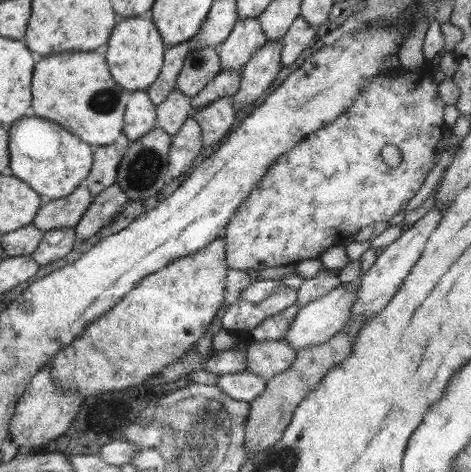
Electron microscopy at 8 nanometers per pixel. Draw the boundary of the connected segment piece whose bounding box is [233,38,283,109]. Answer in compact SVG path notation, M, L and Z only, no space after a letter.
M282 39L268 40L256 49L252 58L243 67L242 84L233 97L235 107L244 108L254 103L270 87L283 67L281 63Z

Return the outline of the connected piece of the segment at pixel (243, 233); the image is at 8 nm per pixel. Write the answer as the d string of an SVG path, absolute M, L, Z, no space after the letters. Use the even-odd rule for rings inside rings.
M424 64L422 67L414 67L411 69L382 69L372 81L368 81L365 88L359 92L358 97L353 101L352 105L346 111L340 113L334 121L324 125L322 128L308 133L302 140L298 141L292 149L280 155L274 164L268 167L268 171L264 173L264 177L260 179L260 183L256 185L252 194L244 199L242 206L236 211L235 218L227 224L226 232L222 234L222 238L226 241L227 247L227 264L228 267L236 270L247 271L249 268L260 271L264 268L272 268L273 266L284 266L295 264L301 260L310 258L319 258L322 252L328 250L330 246L338 246L342 244L345 247L350 243L350 237L354 238L358 232L361 232L366 226L374 224L374 222L388 222L392 220L396 214L402 212L408 201L420 190L420 186L424 184L428 172L434 168L434 160L436 160L436 150L442 135L446 130L444 124L444 100L438 96L439 82L434 81L432 75L433 69L430 64ZM392 144L398 148L402 161L395 168L388 166L382 159L382 147Z

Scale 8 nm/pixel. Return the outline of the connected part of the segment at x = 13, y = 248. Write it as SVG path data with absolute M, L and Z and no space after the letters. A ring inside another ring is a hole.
M34 222L26 228L20 228L1 236L6 257L33 255L39 250L44 233L45 231L38 228Z

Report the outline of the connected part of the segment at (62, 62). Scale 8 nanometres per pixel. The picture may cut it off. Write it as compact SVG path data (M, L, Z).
M66 51L56 56L46 56L38 66L36 66L36 114L58 121L68 130L82 137L90 144L100 144L108 146L114 144L120 135L124 134L127 126L127 108L132 99L132 92L123 88L116 80L111 71L107 55L100 52L88 51Z

